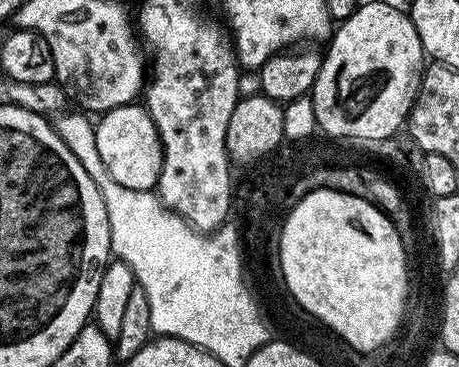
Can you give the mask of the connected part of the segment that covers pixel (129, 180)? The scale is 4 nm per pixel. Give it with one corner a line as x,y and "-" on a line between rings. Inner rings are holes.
137,103
115,107
96,122
95,128
99,159
103,167
107,167
111,179
128,189
152,190
159,179
163,151
157,128
149,112

